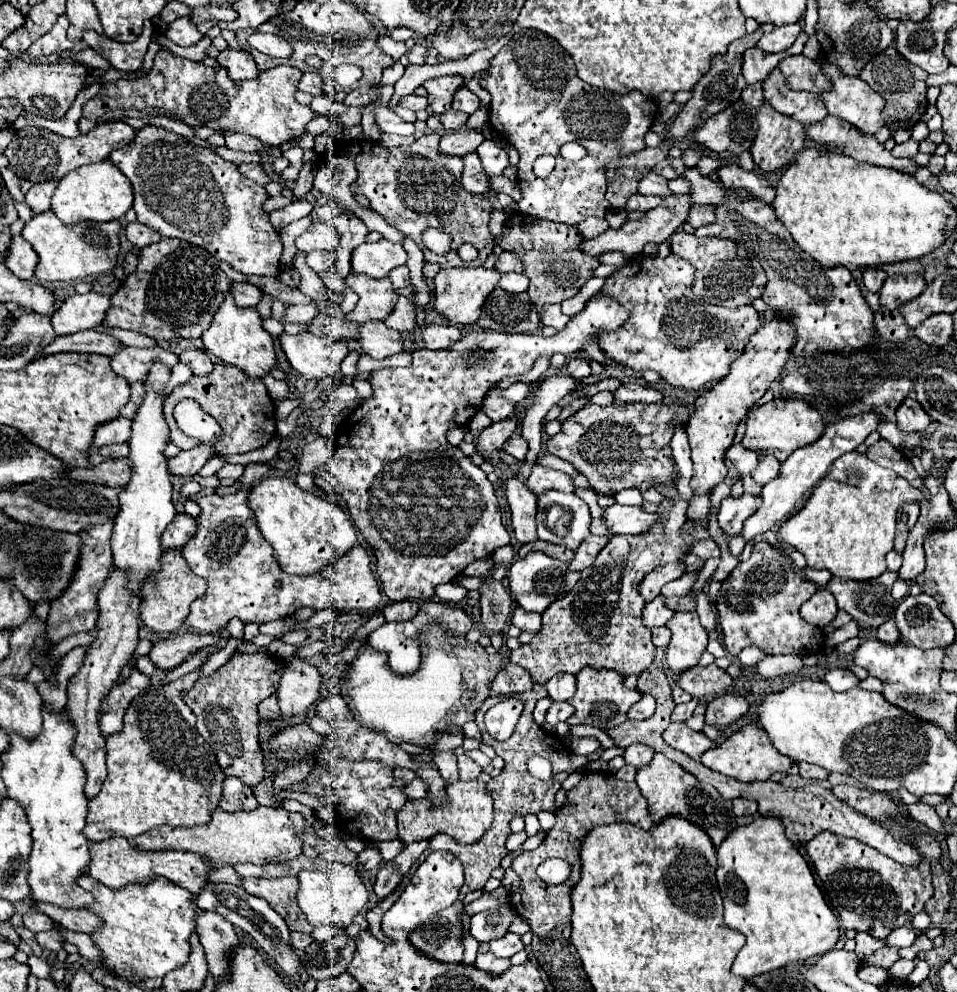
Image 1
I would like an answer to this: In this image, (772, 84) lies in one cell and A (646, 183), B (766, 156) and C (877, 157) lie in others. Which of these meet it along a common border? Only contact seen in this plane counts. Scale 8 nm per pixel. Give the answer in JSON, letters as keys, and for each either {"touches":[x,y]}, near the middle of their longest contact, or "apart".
{"A":"apart","B":{"touches":[784,114]},"C":{"touches":[818,121]}}

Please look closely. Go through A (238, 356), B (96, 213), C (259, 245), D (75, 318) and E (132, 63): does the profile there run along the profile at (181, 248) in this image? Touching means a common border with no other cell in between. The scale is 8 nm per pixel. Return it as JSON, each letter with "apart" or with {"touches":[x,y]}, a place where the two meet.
{"A":{"touches":[214,313]},"B":"apart","C":{"touches":[194,244]},"D":{"touches":[107,310]},"E":"apart"}

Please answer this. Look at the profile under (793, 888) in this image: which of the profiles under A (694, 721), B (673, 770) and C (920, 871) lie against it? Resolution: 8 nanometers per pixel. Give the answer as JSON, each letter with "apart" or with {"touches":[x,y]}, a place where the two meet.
{"A":"apart","B":{"touches":[727,836]},"C":{"touches":[831,907]}}

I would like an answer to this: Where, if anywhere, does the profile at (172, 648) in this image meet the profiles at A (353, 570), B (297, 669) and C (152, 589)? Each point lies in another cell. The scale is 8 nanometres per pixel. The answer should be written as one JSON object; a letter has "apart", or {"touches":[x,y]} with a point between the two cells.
{"A":{"touches":[208,633]},"B":"apart","C":{"touches":[171,634]}}

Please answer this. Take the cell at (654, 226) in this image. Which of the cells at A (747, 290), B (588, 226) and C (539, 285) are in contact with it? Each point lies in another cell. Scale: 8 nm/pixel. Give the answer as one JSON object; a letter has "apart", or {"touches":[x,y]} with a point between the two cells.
{"A":{"touches":[673,233]},"B":{"touches":[596,236]},"C":{"touches":[585,252]}}

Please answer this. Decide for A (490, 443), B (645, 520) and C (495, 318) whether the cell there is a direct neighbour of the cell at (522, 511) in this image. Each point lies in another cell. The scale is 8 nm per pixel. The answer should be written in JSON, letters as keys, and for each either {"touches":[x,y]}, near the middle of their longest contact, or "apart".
{"A":"apart","B":"apart","C":"apart"}

